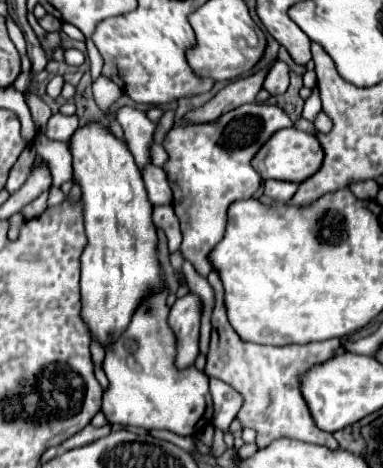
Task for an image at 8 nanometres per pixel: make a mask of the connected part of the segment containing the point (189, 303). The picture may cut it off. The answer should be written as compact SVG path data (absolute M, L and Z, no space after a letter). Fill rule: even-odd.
M190 293L170 307L168 315L170 329L178 339L176 351L176 367L186 369L192 367L198 357L198 331L200 331L200 299L198 295Z

